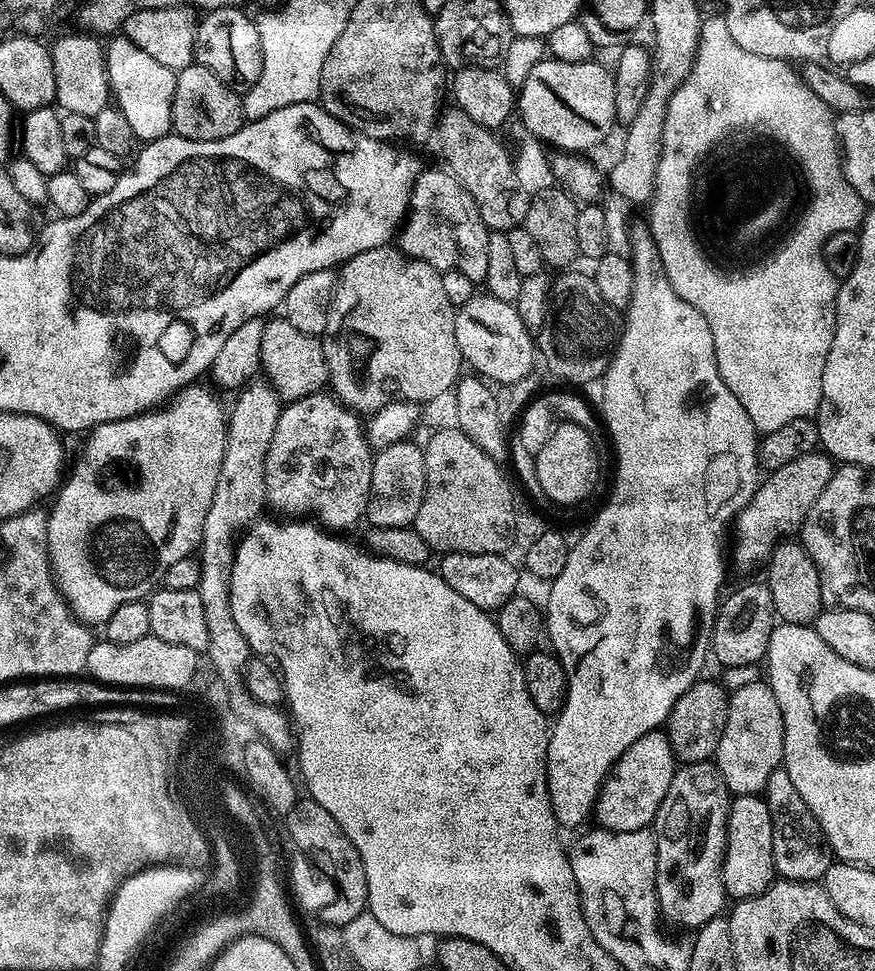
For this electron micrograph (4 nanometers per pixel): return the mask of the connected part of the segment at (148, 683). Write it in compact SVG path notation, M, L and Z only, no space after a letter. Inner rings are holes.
M149 635L129 642L127 646L111 644L101 639L93 643L86 658L86 672L91 679L109 686L138 688L141 690L177 690L192 684L193 673L198 663L198 653L186 646L174 646L174 642L162 642L162 638Z

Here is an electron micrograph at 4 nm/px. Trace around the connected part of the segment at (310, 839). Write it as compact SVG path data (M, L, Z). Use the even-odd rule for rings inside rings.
M311 798L297 799L296 805L286 813L286 820L286 832L291 837L295 851L305 854L313 867L335 884L336 897L319 911L319 923L343 926L354 922L354 918L358 918L358 914L365 912L368 906L366 866L362 866L362 858L358 850L354 850L354 842L350 842L338 822L334 822L334 814L330 814L330 810L325 810L317 800Z

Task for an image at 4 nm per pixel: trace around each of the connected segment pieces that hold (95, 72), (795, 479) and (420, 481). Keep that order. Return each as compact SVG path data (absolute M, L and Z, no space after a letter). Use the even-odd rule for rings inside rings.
M75 30L69 36L60 36L50 51L54 62L54 86L56 87L56 104L70 114L96 116L98 110L109 107L110 89L108 87L108 61L106 48L99 44L97 37Z
M817 450L768 472L750 502L735 518L736 541L730 544L731 563L733 560L740 568L756 568L761 563L761 567L778 544L795 537L804 525L806 514L810 514L810 506L814 506L814 502L818 502L818 494L826 490L826 482L830 482L833 471L833 461L823 451Z
M411 439L394 442L372 458L372 493L368 495L366 520L373 528L406 528L415 521L426 486L423 447Z

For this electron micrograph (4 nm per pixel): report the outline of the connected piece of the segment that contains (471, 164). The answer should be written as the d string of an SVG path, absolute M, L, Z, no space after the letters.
M451 108L439 117L436 140L448 165L449 171L474 198L479 206L483 224L489 231L508 231L521 227L529 210L531 195L519 183L511 153L500 144L491 129L471 120L464 111Z

